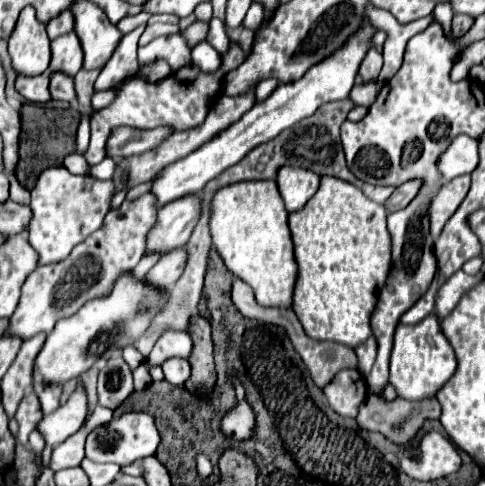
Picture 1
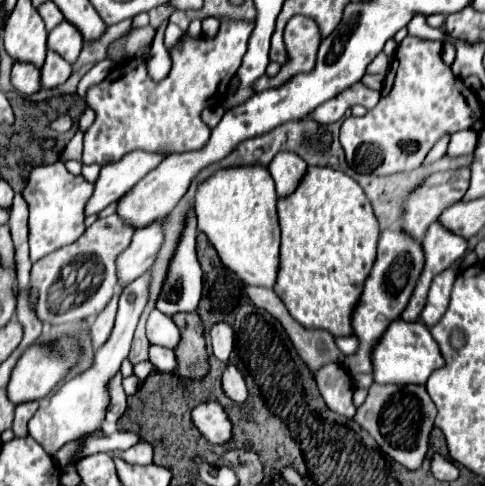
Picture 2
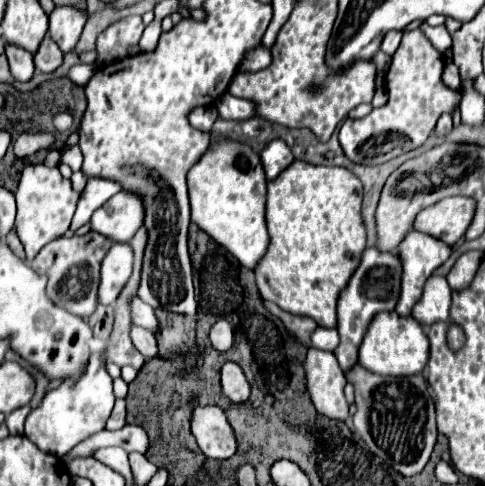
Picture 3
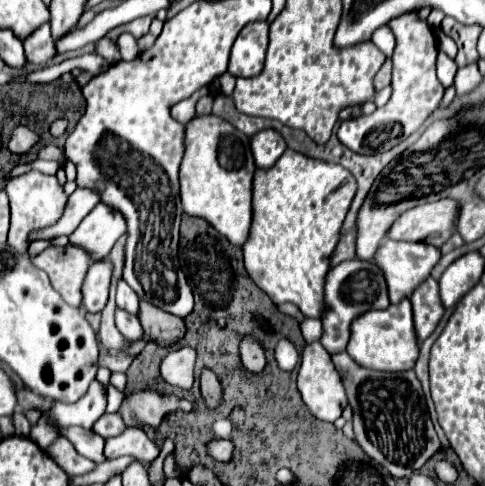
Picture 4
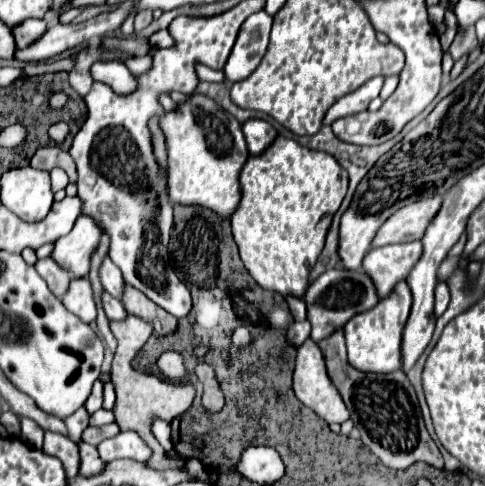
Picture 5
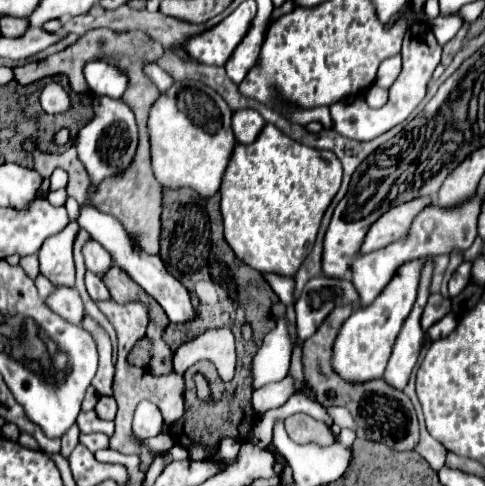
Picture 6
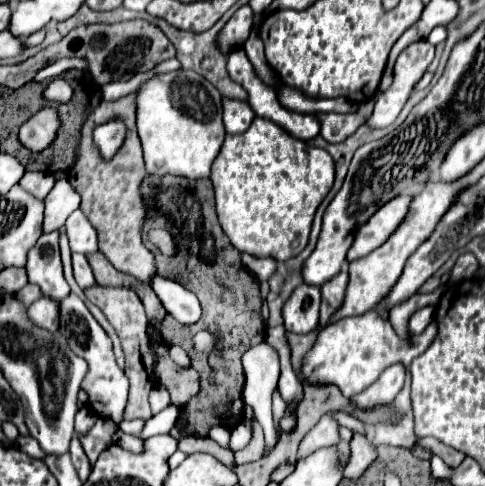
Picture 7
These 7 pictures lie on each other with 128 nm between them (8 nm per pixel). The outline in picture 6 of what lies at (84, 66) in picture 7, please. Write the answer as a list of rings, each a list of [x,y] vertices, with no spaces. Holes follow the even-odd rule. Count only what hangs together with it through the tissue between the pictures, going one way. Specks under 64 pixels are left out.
[[[95,60],[84,68],[84,77],[94,94],[104,94],[110,98],[120,98],[128,88],[126,72],[116,70],[106,60]]]

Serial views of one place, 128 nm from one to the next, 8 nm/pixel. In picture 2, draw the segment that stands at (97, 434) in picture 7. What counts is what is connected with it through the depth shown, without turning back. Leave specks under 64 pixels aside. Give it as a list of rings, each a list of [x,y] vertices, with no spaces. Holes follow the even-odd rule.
[[[120,372],[108,382],[108,394],[110,394],[110,404],[106,408],[104,424],[110,428],[110,426],[116,424],[116,420],[126,410],[126,392],[124,392],[124,386],[122,386],[122,374]]]

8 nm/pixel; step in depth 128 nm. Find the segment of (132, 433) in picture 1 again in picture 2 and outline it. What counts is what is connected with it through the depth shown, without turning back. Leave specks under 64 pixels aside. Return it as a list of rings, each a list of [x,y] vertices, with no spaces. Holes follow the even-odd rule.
[[[140,438],[132,448],[128,450],[114,450],[110,452],[114,458],[120,458],[120,460],[126,460],[128,464],[152,464],[152,454],[154,454],[154,446]]]

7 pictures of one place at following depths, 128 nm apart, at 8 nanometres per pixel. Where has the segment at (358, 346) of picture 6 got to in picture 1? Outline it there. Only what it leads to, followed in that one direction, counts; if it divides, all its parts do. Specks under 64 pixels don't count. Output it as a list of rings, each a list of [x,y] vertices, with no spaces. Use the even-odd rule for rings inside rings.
[[[430,314],[416,326],[400,324],[400,328],[396,328],[394,348],[390,356],[390,384],[396,386],[398,396],[404,396],[412,402],[434,398],[438,390],[454,376],[456,366],[458,364],[454,358],[454,350],[444,336],[440,318],[436,314]]]

